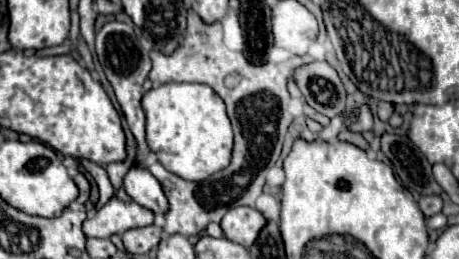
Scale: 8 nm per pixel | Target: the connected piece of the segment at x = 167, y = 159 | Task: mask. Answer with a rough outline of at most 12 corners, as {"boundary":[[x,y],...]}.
{"boundary":[[211,86],[141,100],[147,144],[185,180],[229,166],[233,130]]}

